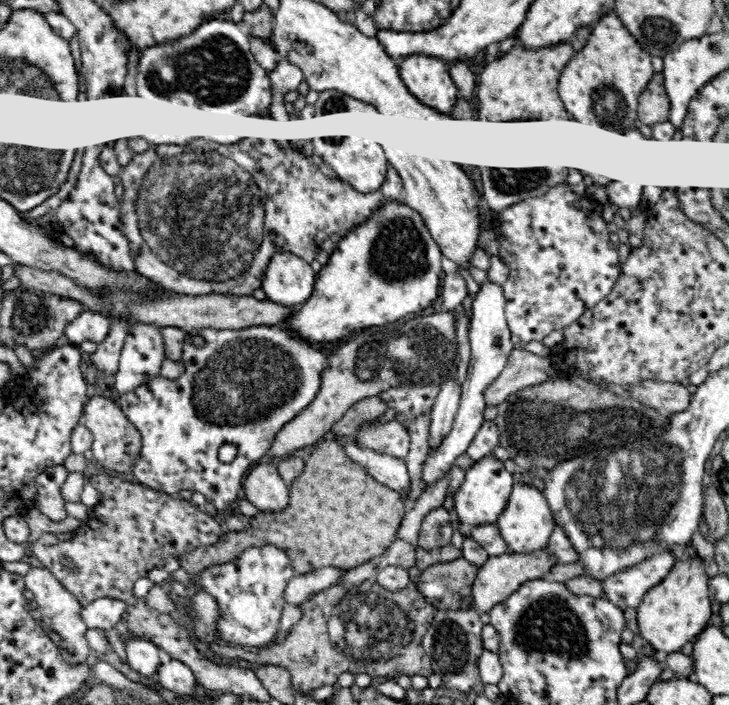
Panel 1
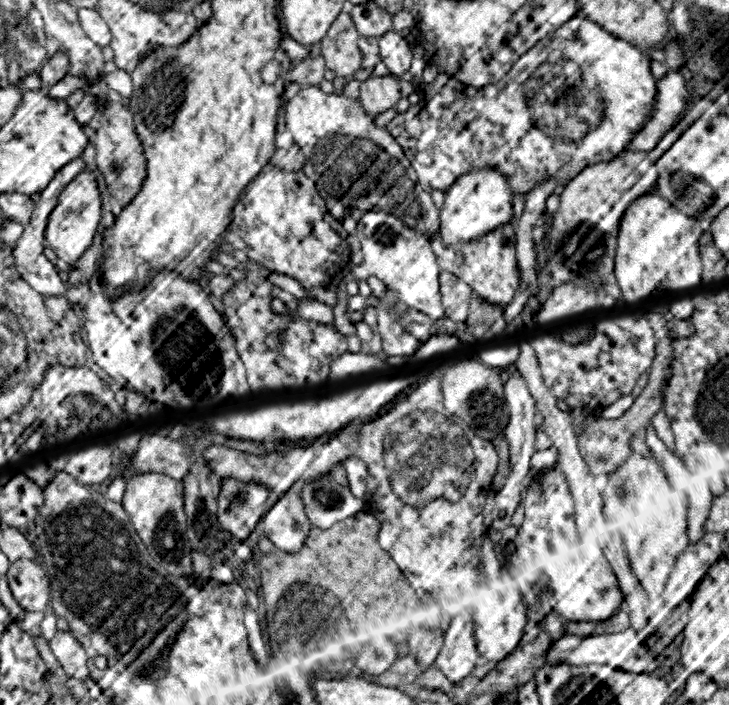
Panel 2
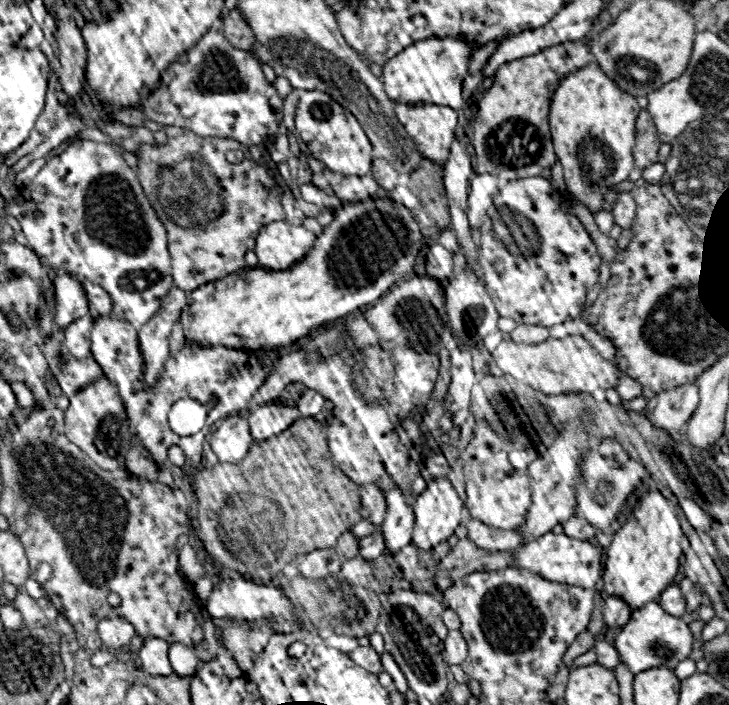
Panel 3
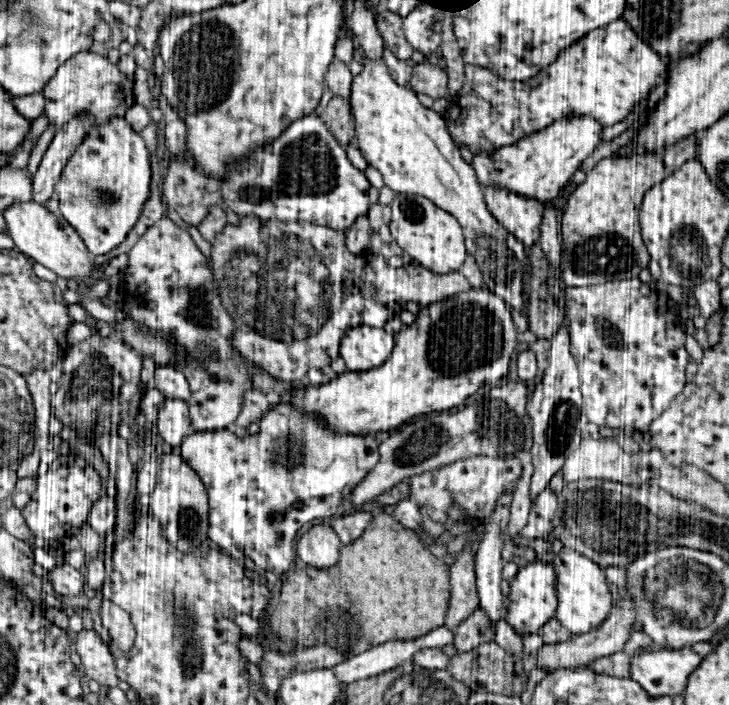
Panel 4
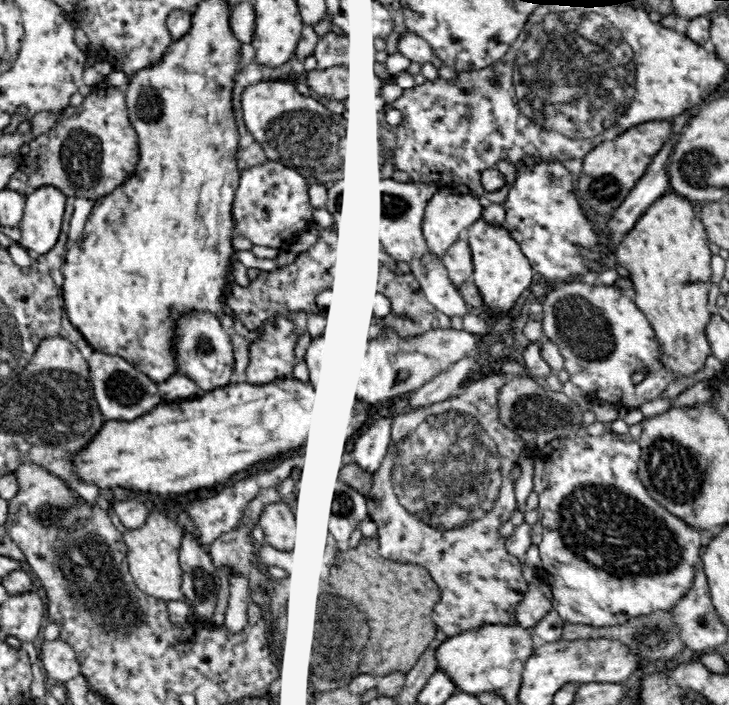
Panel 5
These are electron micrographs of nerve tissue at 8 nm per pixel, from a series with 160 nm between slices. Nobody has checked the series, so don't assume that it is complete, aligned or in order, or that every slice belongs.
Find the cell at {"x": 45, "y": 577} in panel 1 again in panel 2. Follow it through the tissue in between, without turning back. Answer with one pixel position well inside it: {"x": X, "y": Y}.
{"x": 69, "y": 652}

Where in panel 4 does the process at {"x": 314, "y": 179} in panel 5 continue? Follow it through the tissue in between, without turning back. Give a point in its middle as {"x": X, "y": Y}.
{"x": 410, "y": 147}

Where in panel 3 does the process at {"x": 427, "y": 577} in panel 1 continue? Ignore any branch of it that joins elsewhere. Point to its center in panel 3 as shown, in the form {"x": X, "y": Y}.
{"x": 410, "y": 569}

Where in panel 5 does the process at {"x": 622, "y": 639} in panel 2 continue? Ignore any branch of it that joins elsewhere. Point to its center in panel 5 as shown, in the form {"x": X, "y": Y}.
{"x": 602, "y": 660}

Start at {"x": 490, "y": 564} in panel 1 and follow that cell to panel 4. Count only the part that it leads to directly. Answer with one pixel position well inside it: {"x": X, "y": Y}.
{"x": 579, "y": 651}

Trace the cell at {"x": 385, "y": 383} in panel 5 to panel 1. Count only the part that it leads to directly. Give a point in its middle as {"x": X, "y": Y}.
{"x": 288, "y": 280}

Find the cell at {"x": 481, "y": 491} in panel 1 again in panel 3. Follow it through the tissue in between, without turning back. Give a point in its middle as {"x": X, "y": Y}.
{"x": 437, "y": 510}

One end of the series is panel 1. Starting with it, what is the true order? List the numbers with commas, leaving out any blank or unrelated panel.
1, 4, 3, 2, 5

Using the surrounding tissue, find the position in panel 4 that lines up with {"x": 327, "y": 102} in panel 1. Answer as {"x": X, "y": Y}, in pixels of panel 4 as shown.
{"x": 406, "y": 199}

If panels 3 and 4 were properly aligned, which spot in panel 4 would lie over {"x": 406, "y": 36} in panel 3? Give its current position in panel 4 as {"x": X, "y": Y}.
{"x": 503, "y": 141}

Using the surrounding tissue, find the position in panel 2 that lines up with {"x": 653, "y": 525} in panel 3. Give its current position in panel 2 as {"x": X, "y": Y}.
{"x": 725, "y": 614}

